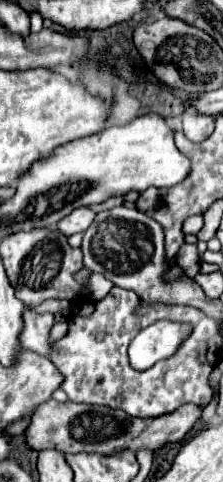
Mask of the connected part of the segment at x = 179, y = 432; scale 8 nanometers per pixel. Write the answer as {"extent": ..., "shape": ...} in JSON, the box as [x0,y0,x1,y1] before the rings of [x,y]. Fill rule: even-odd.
{"extent":[25,399,203,455],"shape":[[[49,399],[39,405],[31,415],[31,425],[25,433],[25,443],[29,449],[63,449],[63,453],[103,453],[109,455],[117,449],[133,449],[139,451],[143,447],[159,449],[169,441],[179,441],[187,435],[187,431],[199,421],[203,407],[199,405],[183,405],[173,413],[155,419],[137,419],[119,409],[85,405],[85,403],[57,403]]]}

